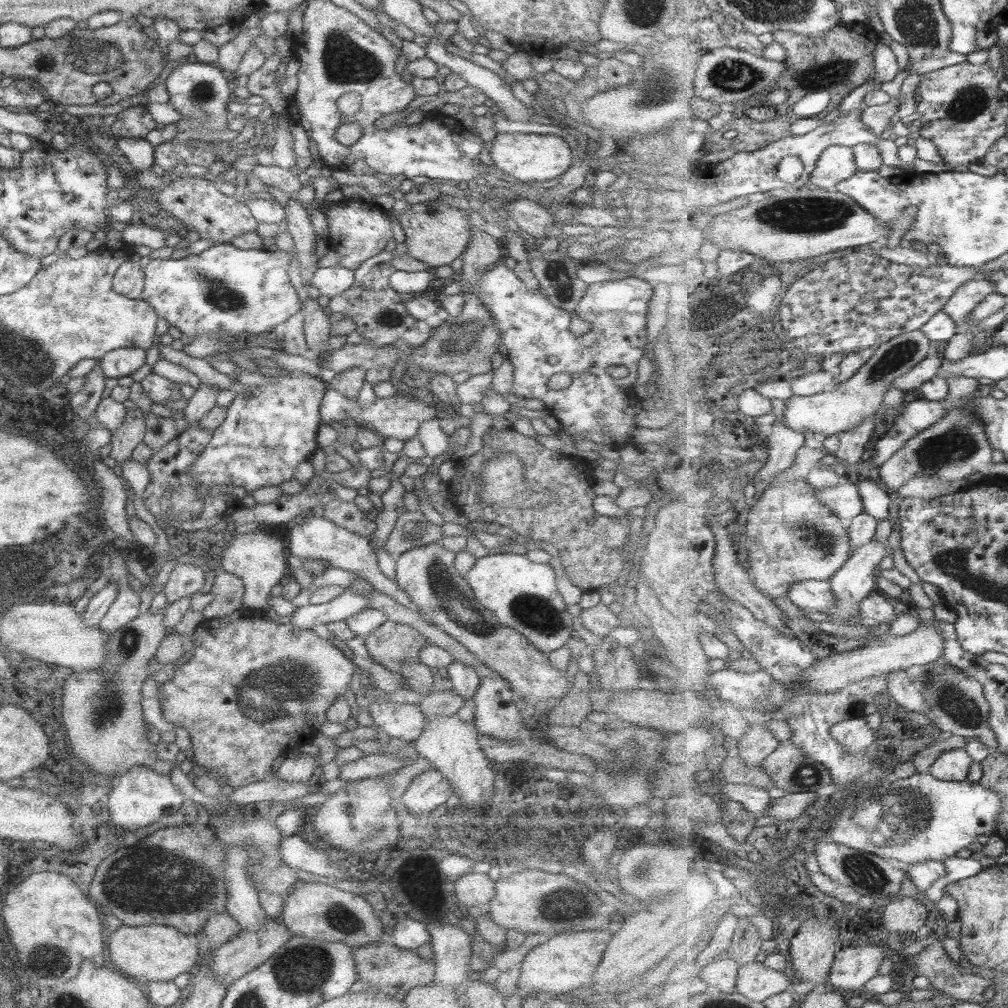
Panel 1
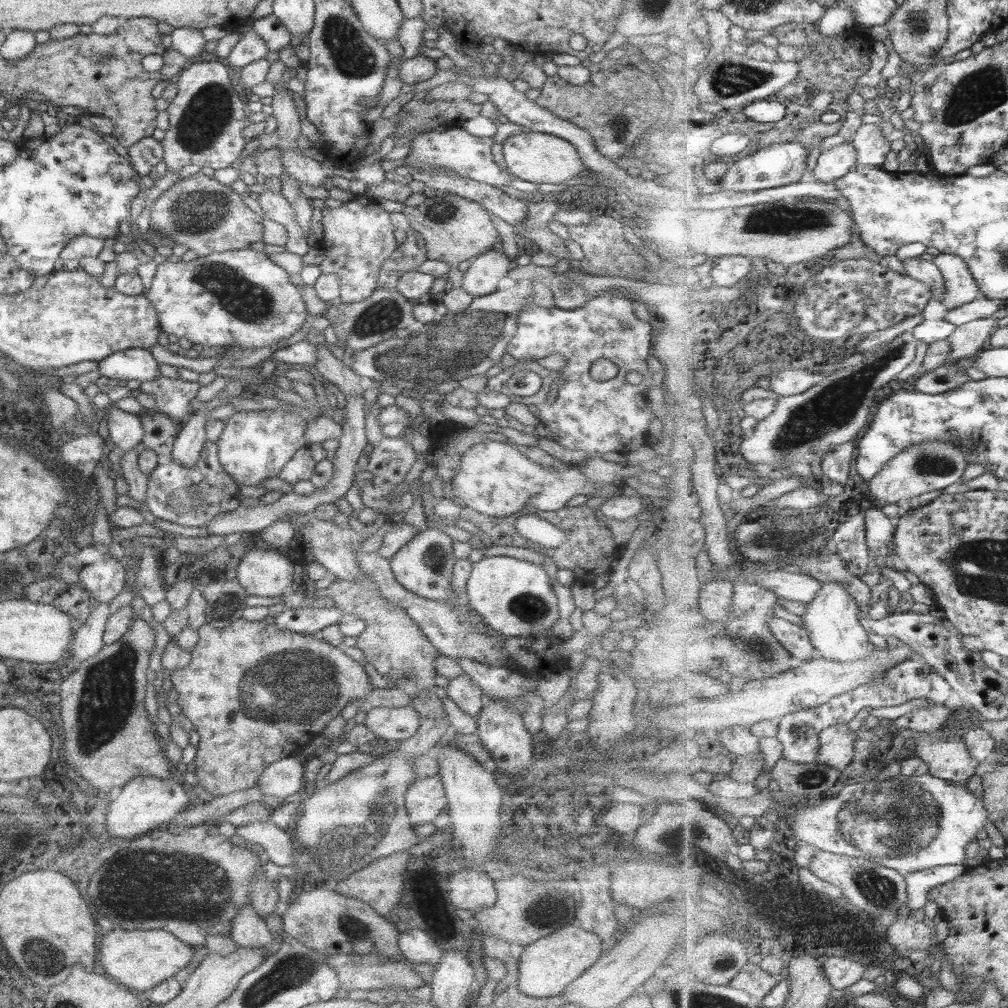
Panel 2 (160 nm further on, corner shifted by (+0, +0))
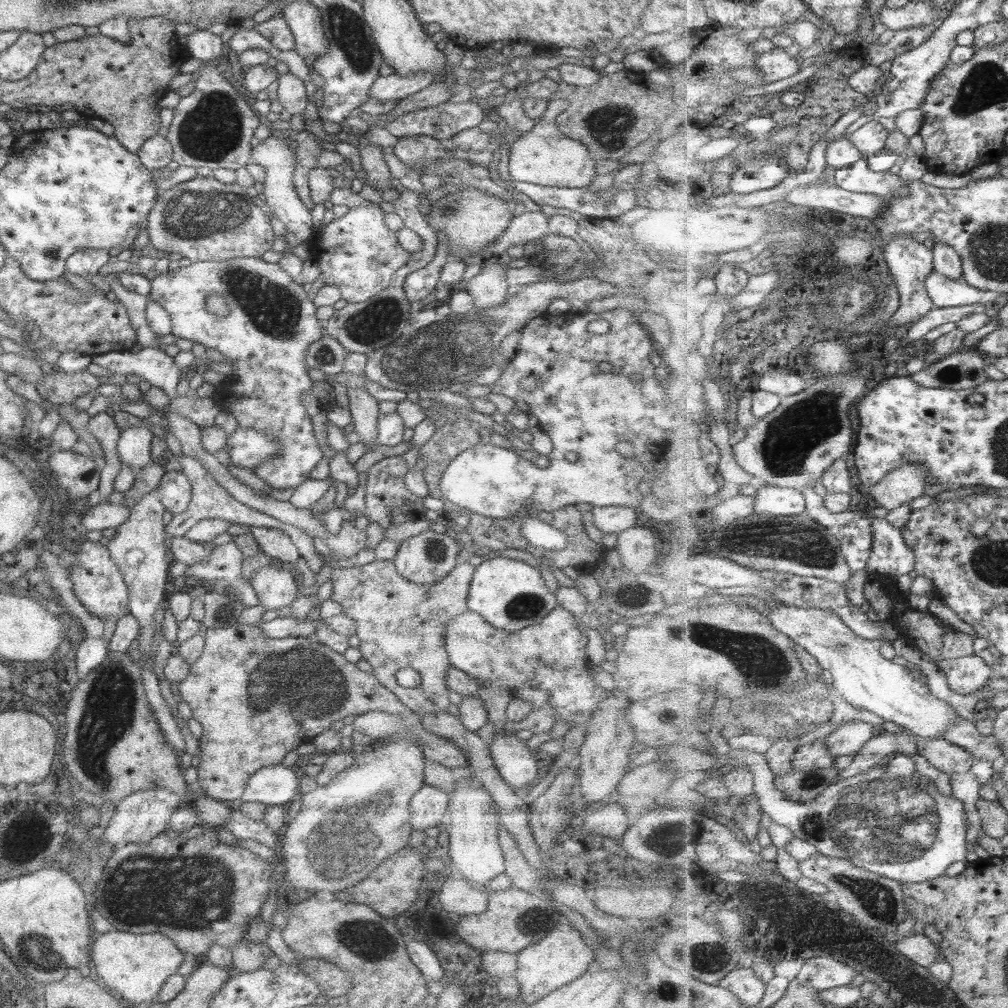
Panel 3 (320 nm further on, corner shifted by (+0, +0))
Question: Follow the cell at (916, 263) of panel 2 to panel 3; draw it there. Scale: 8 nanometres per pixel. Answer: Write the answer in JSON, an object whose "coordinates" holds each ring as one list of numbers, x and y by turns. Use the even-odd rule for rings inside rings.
{"coordinates":[[934,271,926,278,926,287,936,307,955,307,982,303,986,299,995,301,998,292,987,292,973,286,964,276,952,279]]}

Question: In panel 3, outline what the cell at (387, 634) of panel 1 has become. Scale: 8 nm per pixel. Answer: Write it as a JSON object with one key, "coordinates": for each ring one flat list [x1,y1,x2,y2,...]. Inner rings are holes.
{"coordinates":[[374,560,363,566,333,567,331,571,329,579,333,591,329,599,339,604,341,613,355,621,354,634,359,639,357,650,361,653,361,659,371,665,372,675,383,688,392,692,405,708,420,717,448,710,450,702,445,675,450,665,444,647,444,624,448,623,448,619,466,611,467,591,473,569,474,566,467,561,456,564,441,580,429,586,407,582,398,575,391,561],[403,668,411,668,419,674,420,681,415,688,397,686,394,673]]}

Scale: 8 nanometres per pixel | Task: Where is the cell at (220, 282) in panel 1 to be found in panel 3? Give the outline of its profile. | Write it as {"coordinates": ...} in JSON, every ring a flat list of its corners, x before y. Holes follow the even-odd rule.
{"coordinates":[[243,257,243,258,232,258,231,260,220,260,219,262,195,262,190,263,188,266,179,267,172,271,163,271,160,275,155,275,150,279,150,291,148,292,148,298,153,302,156,302,167,312,171,323,170,333,177,338,185,338,190,340,192,343,203,344,206,349,217,350,222,356,222,360,229,366,231,366,231,374,227,375,223,384,216,387,216,401,215,404,226,410,233,418,241,429,252,429,253,431,259,432,261,435,267,435,271,439,275,439,279,443,279,452,277,456,271,457,266,460,266,463,259,464,255,467,252,472,261,478,265,484,267,484,269,490,287,490,287,488,295,488,299,483,309,479,309,472,311,468,321,460,323,453,319,450,319,446,316,442,312,432,312,425,309,416,306,414,299,397,302,394,309,395,311,391,311,380,307,374,307,366,305,366,305,355,307,354,307,347,319,340,324,335,324,328,322,322,315,317,316,306,311,302,310,294,306,291,306,286,302,285,298,280,292,280,277,263,267,263,260,259,260,257],[211,294,218,294,224,298,228,309,227,316,213,316,210,312,207,312,205,301,207,296]]}

